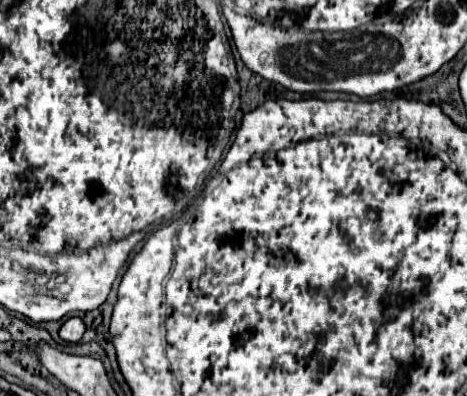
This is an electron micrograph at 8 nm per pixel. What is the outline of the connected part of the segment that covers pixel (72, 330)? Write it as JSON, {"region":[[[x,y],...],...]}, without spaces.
{"region":[[[69,317],[59,329],[59,337],[69,343],[77,343],[83,337],[83,333],[85,333],[85,323],[79,317]]]}

